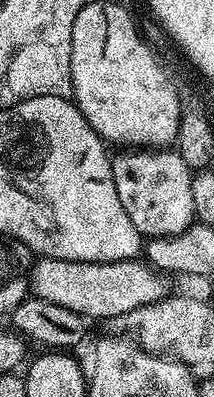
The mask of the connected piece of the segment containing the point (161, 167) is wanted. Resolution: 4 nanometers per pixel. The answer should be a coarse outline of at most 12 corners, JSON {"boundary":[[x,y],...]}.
{"boundary":[[173,149],[112,156],[123,213],[146,240],[195,221],[194,172]]}

